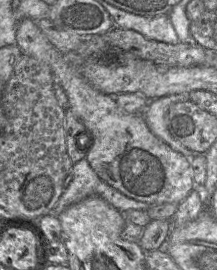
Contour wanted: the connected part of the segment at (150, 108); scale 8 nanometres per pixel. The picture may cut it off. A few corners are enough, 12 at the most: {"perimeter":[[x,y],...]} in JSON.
{"perimeter":[[188,94],[149,100],[140,114],[154,135],[192,159],[197,154],[176,141],[166,126],[168,108]]}

